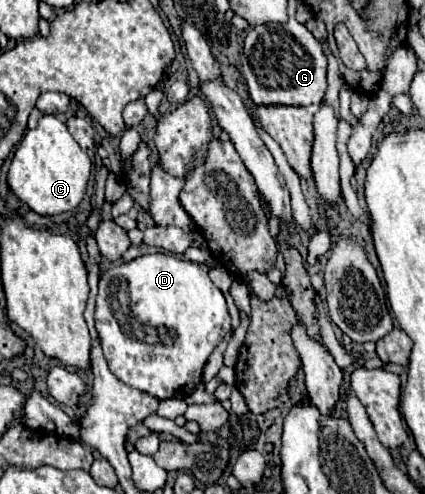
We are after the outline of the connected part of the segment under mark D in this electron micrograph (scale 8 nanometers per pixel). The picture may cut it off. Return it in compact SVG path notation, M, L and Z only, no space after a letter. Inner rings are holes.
M148 254L132 262L116 264L100 276L96 330L108 368L120 382L158 400L186 398L202 382L202 368L208 356L230 332L230 314L224 294L208 278L208 266L170 254Z

